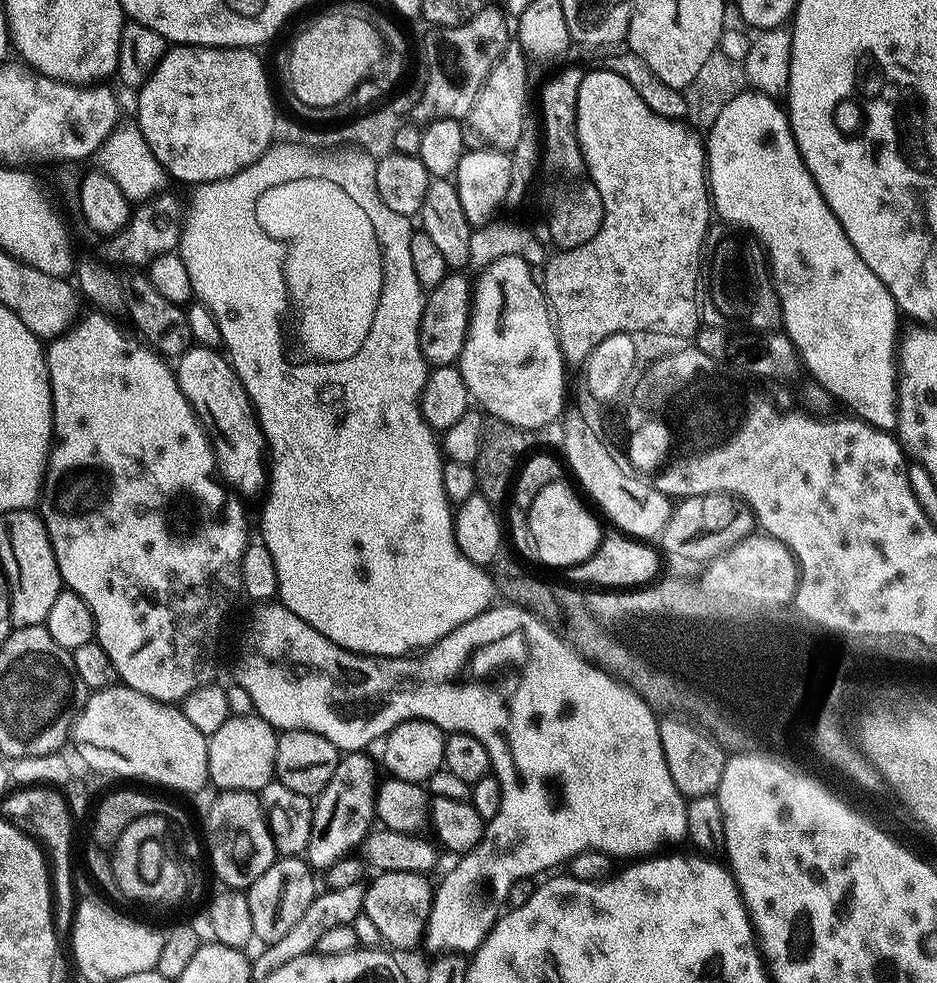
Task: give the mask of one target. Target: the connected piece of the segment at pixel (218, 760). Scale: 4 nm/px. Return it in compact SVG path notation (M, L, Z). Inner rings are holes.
M229 715L228 720L208 737L208 779L211 787L226 792L259 793L260 789L273 783L277 735L277 729L261 716Z

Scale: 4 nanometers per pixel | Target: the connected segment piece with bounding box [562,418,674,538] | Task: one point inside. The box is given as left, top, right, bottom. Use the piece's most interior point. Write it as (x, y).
(637, 510)

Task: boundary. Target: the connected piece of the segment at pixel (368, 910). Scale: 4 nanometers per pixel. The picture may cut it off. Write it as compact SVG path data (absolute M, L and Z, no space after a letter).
M381 872L375 877L377 880L367 885L365 892L363 915L370 918L370 922L374 922L377 937L381 941L385 940L393 949L396 948L412 948L416 943L425 939L428 931L428 919L431 916L432 897L434 895L433 881L428 881L427 875L418 872Z

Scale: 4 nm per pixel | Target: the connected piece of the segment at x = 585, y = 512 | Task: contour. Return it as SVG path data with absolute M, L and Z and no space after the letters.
M563 479L550 482L550 486L545 486L526 510L534 555L536 554L542 563L560 570L566 570L572 564L590 558L590 554L594 554L594 550L600 545L602 535L602 527L600 528L599 522L592 517L593 509L586 508L580 502L576 497L575 487L572 489L564 483Z

